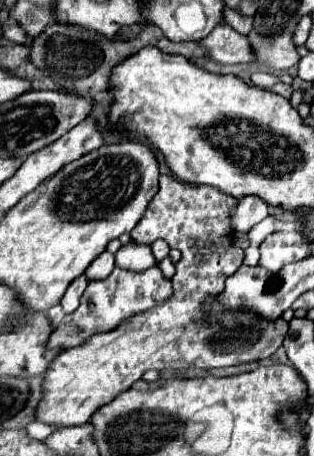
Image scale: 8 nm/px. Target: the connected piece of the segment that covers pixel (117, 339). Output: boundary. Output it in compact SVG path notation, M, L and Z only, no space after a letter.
M160 175L156 197L148 203L144 217L130 235L132 241L144 245L164 239L171 248L182 251L176 275L172 277L172 297L162 307L140 313L110 333L90 337L82 347L58 353L44 371L42 399L34 411L36 421L54 427L82 425L98 407L130 389L148 369L230 367L266 359L282 345L288 331L284 319L266 321L246 311L212 311L216 307L214 297L224 289L226 277L242 265L244 257L244 251L234 247L230 239L230 209L236 203L238 199L210 185L188 185L170 175Z

